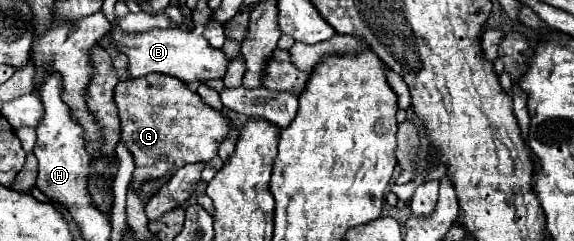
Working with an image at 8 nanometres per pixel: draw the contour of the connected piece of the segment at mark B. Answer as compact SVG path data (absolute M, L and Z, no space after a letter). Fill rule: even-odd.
M199 21L193 31L189 29L153 29L145 33L127 35L119 27L111 27L107 33L115 37L115 45L129 57L129 73L131 77L145 77L149 73L163 73L177 77L191 83L205 83L209 79L223 79L229 67L229 57L223 53L223 49L215 49L209 45L209 41L199 33Z

